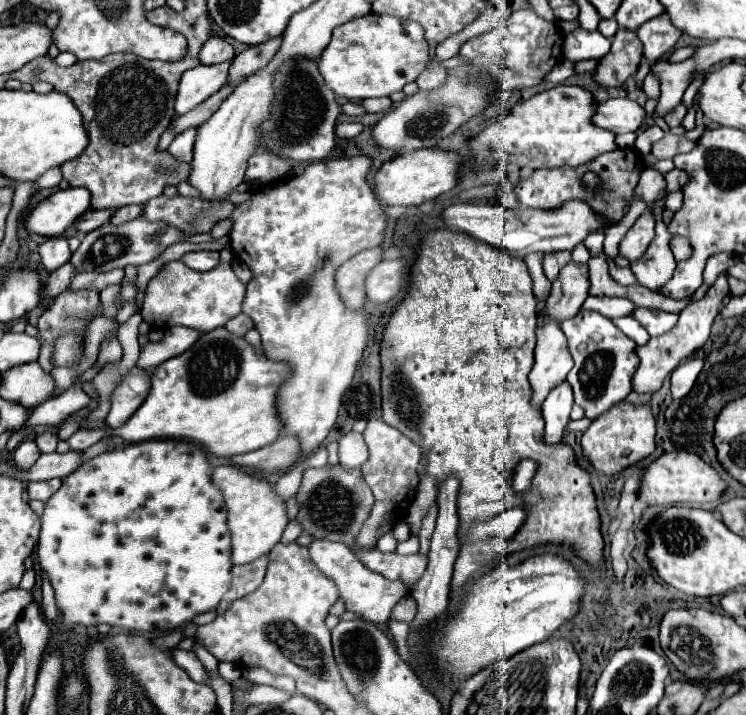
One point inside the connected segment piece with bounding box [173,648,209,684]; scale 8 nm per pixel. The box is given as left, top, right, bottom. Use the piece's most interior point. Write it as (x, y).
(188, 661)

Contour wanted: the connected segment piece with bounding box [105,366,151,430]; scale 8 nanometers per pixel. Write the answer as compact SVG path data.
M133 366L111 394L111 412L107 416L109 428L119 428L147 398L151 380L145 370Z

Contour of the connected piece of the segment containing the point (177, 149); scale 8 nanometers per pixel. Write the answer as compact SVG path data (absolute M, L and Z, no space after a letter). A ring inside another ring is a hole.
M189 128L189 132L181 132L181 136L177 136L171 146L169 152L179 160L179 162L189 162L193 160L193 140L197 136L197 128Z

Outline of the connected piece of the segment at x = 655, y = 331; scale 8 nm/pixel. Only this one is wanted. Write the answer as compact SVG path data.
M635 308L631 316L651 334L651 336L661 336L669 332L677 324L677 314L667 314L667 312L657 312L649 308Z

